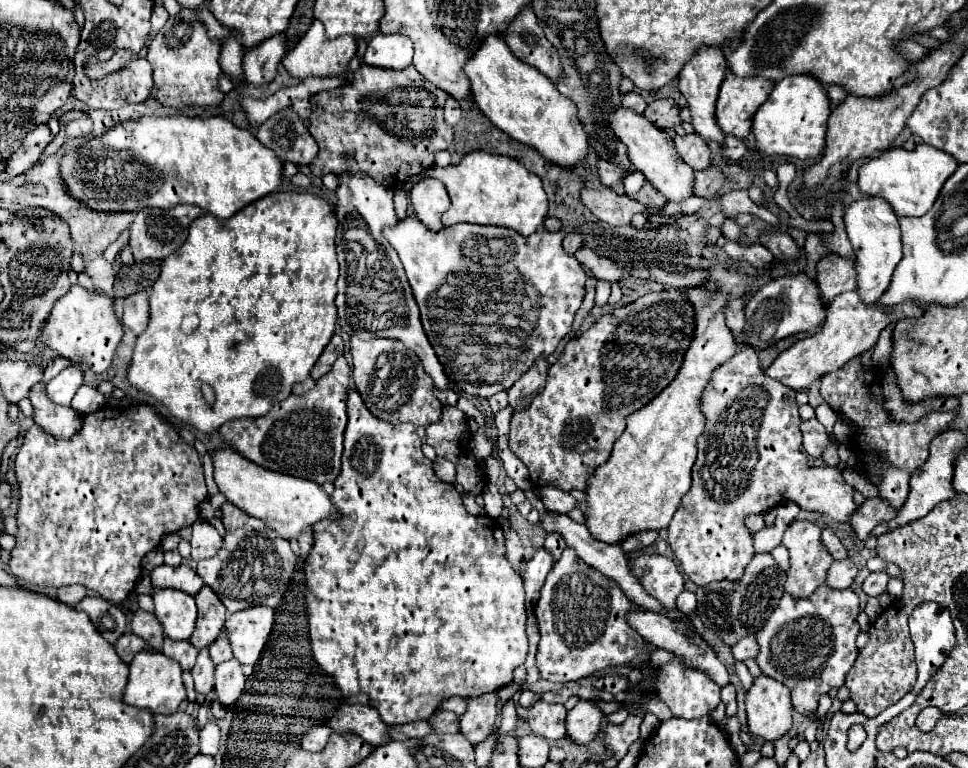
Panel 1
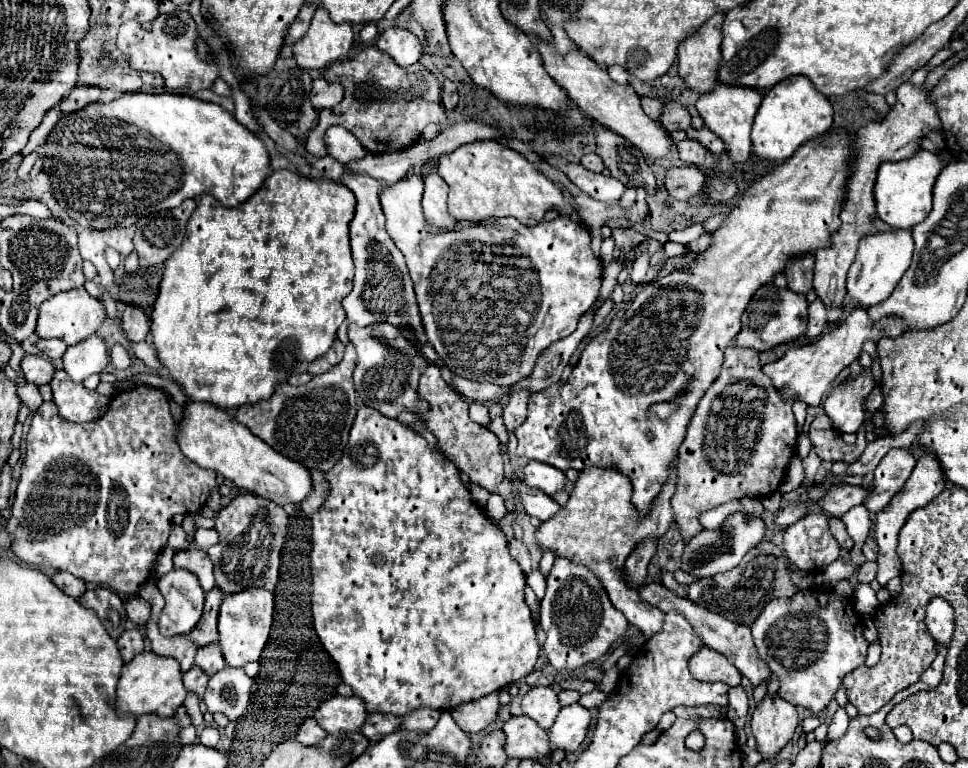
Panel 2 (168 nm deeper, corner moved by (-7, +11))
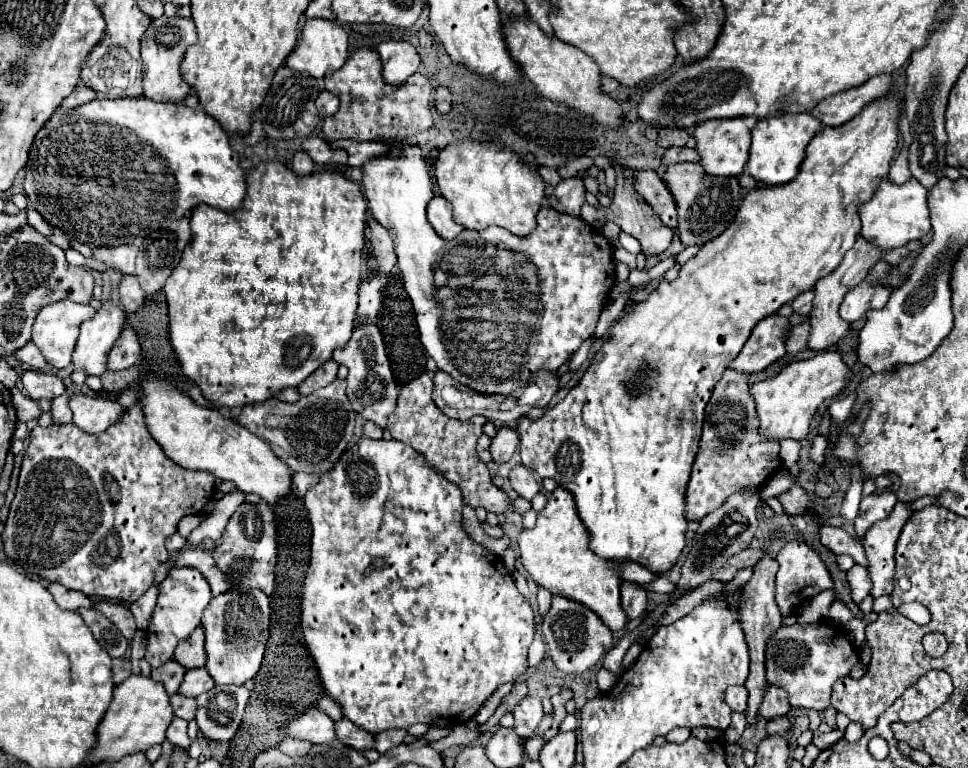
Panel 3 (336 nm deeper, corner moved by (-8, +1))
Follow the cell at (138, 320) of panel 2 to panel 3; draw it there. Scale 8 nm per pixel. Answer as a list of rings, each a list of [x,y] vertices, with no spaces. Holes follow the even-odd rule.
[[[124,330],[124,334],[120,334],[120,338],[116,340],[116,344],[112,346],[112,350],[108,352],[108,360],[106,360],[106,368],[116,372],[116,370],[126,370],[134,364],[140,362],[140,342],[134,330]]]

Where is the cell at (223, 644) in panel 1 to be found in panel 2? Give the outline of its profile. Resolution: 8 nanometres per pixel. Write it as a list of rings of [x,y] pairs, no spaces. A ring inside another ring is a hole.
[[[217,642],[201,646],[199,652],[197,652],[197,656],[195,656],[195,666],[203,668],[205,672],[209,672],[209,676],[215,674],[215,672],[219,672],[219,670],[223,670],[225,664],[227,662],[225,662],[221,646]]]

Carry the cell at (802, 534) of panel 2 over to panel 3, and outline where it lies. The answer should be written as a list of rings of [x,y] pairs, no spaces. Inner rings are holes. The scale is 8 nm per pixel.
[[[798,540],[786,542],[780,548],[780,552],[776,554],[776,560],[780,562],[780,568],[776,574],[776,604],[782,612],[782,616],[796,614],[794,606],[800,606],[802,602],[814,598],[816,594],[834,588],[834,582],[828,574],[826,564],[820,560],[820,556],[806,542],[798,542]]]

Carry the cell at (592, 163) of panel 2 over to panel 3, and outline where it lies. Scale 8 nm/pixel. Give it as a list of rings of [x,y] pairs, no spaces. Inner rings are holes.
[[[570,178],[570,180],[562,180],[554,192],[552,198],[556,198],[558,204],[552,204],[554,210],[558,212],[568,212],[572,216],[580,214],[580,206],[586,200],[584,198],[584,182],[582,178]]]

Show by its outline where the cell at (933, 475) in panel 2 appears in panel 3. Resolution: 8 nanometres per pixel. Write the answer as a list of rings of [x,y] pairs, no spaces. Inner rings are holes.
[[[896,504],[892,514],[868,528],[862,546],[868,558],[868,572],[872,578],[870,596],[878,598],[890,594],[894,588],[894,546],[906,518],[910,518],[908,504]]]

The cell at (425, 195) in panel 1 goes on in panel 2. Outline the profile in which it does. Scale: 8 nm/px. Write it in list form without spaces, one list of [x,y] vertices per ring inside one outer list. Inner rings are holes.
[[[427,174],[423,178],[425,192],[423,192],[423,212],[429,224],[451,230],[455,226],[455,218],[447,212],[447,182],[439,174]]]

